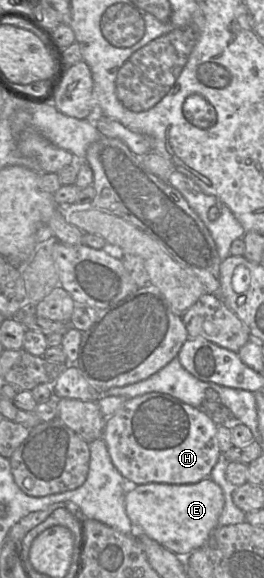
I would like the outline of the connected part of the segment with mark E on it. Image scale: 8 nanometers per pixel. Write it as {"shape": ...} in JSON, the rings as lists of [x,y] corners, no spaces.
{"shape":[[[211,478],[195,484],[147,483],[125,493],[125,510],[132,525],[178,556],[201,547],[218,526],[225,498]]]}

